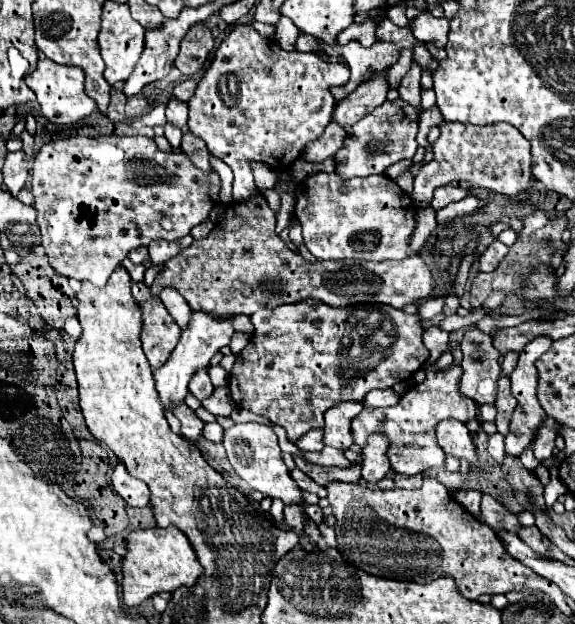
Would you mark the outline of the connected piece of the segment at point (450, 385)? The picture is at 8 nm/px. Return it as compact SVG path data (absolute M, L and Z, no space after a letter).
M426 365L426 375L428 375L426 381L422 385L412 387L406 395L402 395L398 405L390 409L364 407L362 413L352 421L352 433L354 433L356 445L360 447L366 445L366 439L372 433L382 433L390 439L388 457L390 457L392 469L404 475L414 475L414 473L424 473L430 469L444 467L444 453L440 445L436 443L436 433L434 433L440 421L450 417L458 421L468 421L476 417L474 401L458 393L458 381L462 377L460 365L452 365L452 369L446 373L436 373L434 365Z

